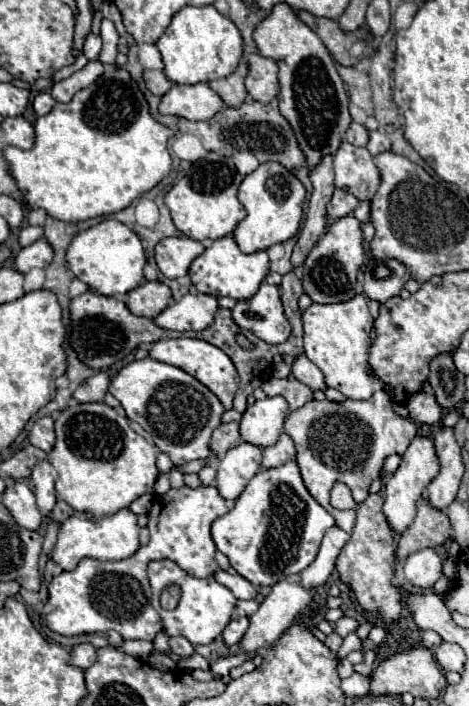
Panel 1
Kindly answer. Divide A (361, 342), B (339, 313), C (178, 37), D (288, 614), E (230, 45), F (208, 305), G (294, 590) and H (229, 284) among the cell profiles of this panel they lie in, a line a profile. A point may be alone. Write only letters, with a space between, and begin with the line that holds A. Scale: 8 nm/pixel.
A B
C E
D G
F
H

